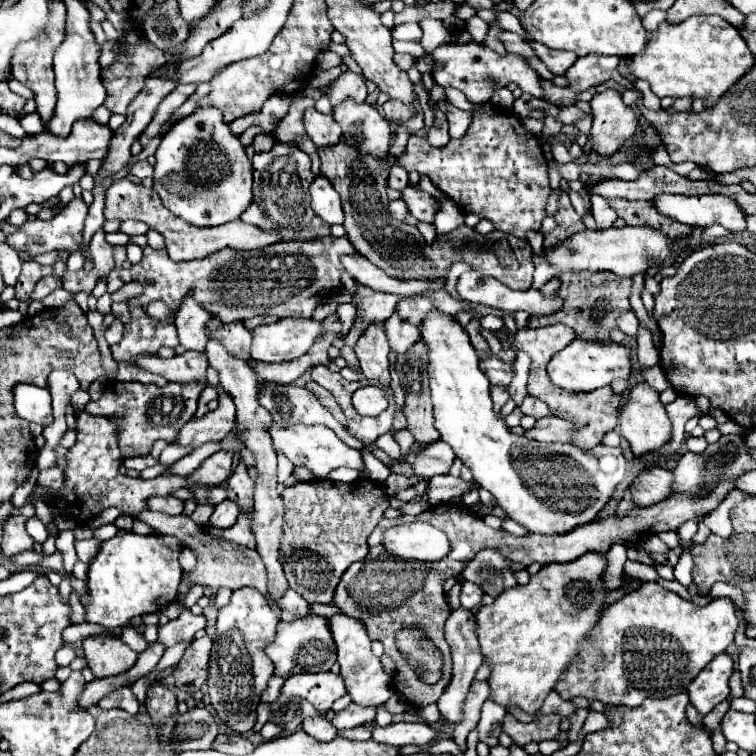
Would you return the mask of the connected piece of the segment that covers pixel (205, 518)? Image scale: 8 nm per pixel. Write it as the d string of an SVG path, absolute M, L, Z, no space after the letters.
M210 504L197 505L190 518L199 525L206 525L209 521L210 516L214 511L214 506Z

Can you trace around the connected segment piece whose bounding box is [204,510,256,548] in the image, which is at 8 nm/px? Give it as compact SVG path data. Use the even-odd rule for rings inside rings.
M248 510L248 512L240 512L240 516L238 516L238 520L236 520L236 524L232 528L218 530L218 528L206 526L204 530L212 538L224 538L224 540L254 548L256 540L254 540L254 532L252 532L252 518L254 518L254 510Z

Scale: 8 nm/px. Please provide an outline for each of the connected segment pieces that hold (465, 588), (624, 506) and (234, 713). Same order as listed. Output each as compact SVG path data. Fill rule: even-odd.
M462 582L462 590L460 590L460 602L462 602L462 608L468 608L472 610L474 606L478 606L482 600L482 592L480 592L480 586L472 584L472 582Z
M629 487L626 489L624 497L619 501L618 507L616 510L616 515L618 517L622 517L629 510L636 507L635 503L632 500L631 493Z
M250 586L234 590L230 604L218 612L216 640L210 654L208 692L210 704L218 718L232 726L236 732L248 732L256 722L256 706L260 704L260 694L272 676L272 662L266 658L264 648L274 642L278 622L280 618L272 602L268 602L268 598ZM238 636L242 636L242 642L238 642ZM244 648L248 658L244 658Z

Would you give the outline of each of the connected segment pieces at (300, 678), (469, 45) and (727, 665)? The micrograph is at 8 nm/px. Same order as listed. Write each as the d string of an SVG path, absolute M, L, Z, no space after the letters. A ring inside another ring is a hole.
M320 672L320 674L296 674L284 682L280 692L286 696L304 698L316 710L326 712L332 708L334 700L346 694L346 688L338 674Z
M470 40L470 42L446 42L446 44L438 46L436 50L432 50L430 58L434 62L432 78L436 80L436 84L442 88L446 88L446 86L458 88L474 104L490 102L492 94L510 82L516 82L522 88L522 92L528 92L536 98L544 98L544 88L540 84L542 78L520 54L514 54L514 52L498 54L492 48L488 48L476 40Z
M722 652L690 682L690 702L696 706L700 714L708 714L716 704L728 698L728 680L732 676L732 670L732 660L726 656L726 652ZM702 680L704 684L700 684Z

